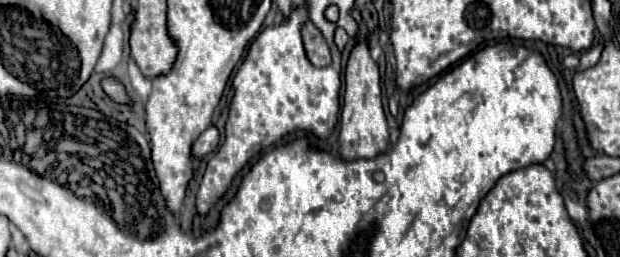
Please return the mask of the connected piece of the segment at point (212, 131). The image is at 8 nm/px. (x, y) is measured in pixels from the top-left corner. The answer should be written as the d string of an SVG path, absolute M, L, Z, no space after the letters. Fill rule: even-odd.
M212 125L212 127L208 127L208 129L196 139L196 143L194 143L194 147L192 147L192 155L194 155L194 157L204 157L204 155L208 155L210 151L214 151L214 149L218 147L218 141L220 141L220 133L218 133L218 129Z

